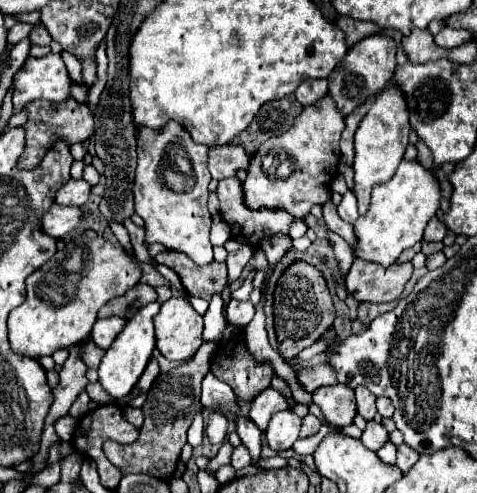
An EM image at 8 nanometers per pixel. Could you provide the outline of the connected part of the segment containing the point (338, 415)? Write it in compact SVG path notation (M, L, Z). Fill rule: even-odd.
M346 384L322 386L312 394L312 400L320 406L324 420L334 426L348 426L356 416L354 390Z

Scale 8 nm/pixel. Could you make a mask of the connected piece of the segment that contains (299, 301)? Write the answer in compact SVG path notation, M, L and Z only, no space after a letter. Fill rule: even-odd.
M304 260L292 262L282 272L274 290L274 328L278 338L278 352L286 360L296 358L300 350L312 346L322 336L334 318L336 310L332 306L332 296L322 272Z

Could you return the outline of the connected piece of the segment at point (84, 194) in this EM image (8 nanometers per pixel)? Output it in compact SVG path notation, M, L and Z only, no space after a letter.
M84 178L80 180L68 180L68 184L64 184L58 194L56 194L56 202L58 204L66 204L66 206L82 206L88 198L90 198L90 190L92 186L86 184Z

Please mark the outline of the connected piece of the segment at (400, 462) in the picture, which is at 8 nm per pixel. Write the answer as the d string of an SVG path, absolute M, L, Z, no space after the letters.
M400 444L398 446L398 460L396 460L396 466L402 470L402 472L408 472L412 466L414 466L414 462L418 460L418 452L416 450L412 450L408 444Z

